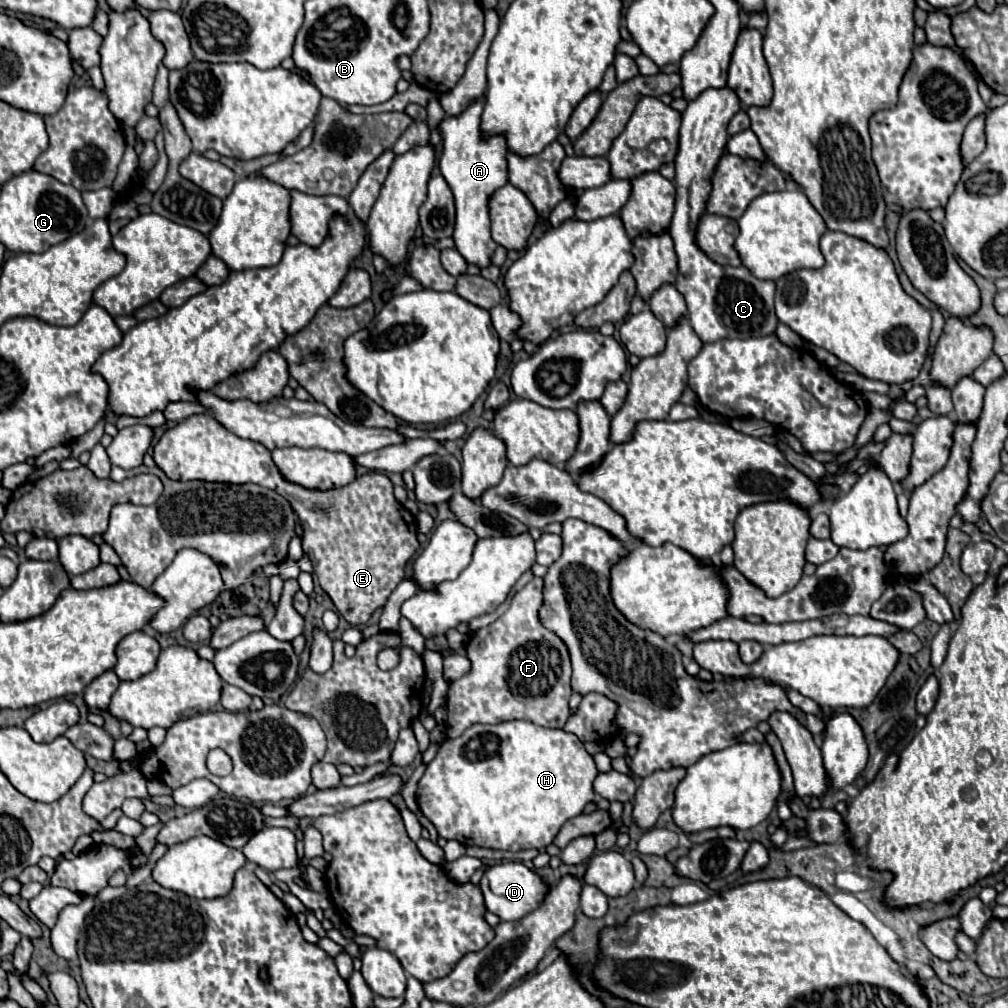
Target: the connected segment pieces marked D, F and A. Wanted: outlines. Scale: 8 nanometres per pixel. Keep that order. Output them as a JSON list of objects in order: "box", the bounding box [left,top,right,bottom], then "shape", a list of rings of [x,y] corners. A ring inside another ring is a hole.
[{"box":[481,862,547,920],"shape":[[[507,862],[507,864],[495,864],[483,874],[481,890],[483,890],[485,906],[489,912],[497,914],[501,920],[519,920],[525,914],[533,912],[537,906],[541,906],[547,894],[547,884],[537,872],[529,870],[525,864]]]},{"box":[447,578,571,738],"shape":[[[533,578],[515,594],[509,610],[491,626],[475,632],[467,644],[467,656],[473,664],[471,672],[453,680],[447,692],[447,738],[461,736],[473,724],[499,724],[507,720],[529,720],[543,728],[563,728],[569,718],[571,698],[571,660],[565,644],[553,632],[543,628],[537,610],[543,602],[543,580]]]},{"box":[439,100,509,268],"shape":[[[483,100],[473,102],[461,116],[445,118],[439,124],[443,136],[443,154],[439,158],[439,170],[449,184],[455,196],[457,220],[453,230],[455,250],[465,258],[467,264],[475,264],[479,268],[491,266],[491,256],[497,244],[491,238],[491,222],[489,222],[489,196],[509,182],[507,178],[507,144],[503,136],[491,136],[483,140],[479,124],[481,124]]]}]

